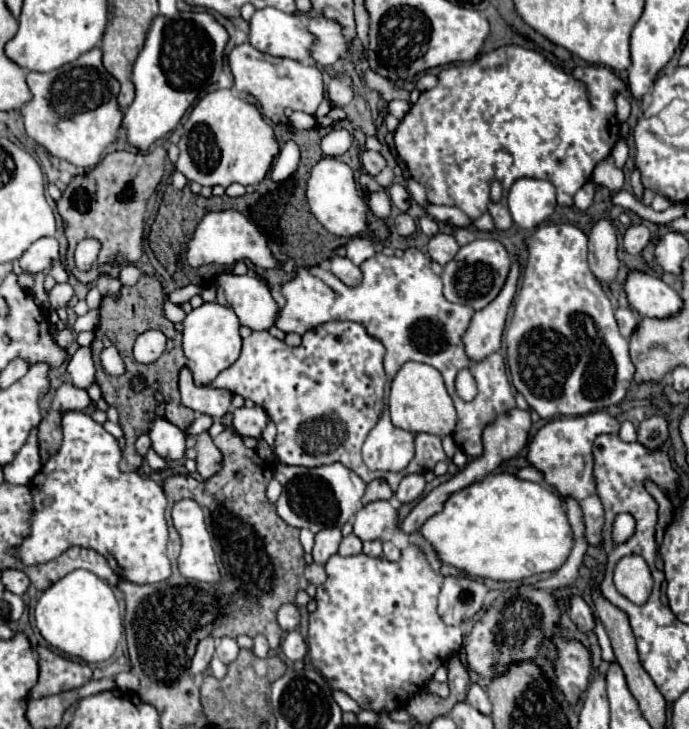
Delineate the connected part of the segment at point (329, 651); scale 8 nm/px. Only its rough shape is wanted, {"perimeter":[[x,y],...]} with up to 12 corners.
{"perimeter":[[417,546],[331,556],[309,660],[393,712],[463,644]]}

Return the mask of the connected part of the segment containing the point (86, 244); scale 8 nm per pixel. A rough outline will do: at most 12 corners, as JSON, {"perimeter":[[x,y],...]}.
{"perimeter":[[81,240],[75,248],[75,266],[91,268],[101,242]]}

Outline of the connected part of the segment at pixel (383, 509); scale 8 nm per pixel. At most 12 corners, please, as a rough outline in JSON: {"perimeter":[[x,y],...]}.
{"perimeter":[[369,502],[353,520],[361,540],[391,540],[397,510]]}

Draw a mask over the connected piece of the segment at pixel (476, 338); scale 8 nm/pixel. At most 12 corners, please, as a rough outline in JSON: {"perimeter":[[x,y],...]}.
{"perimeter":[[519,264],[499,296],[473,314],[463,334],[469,360],[501,350]]}

